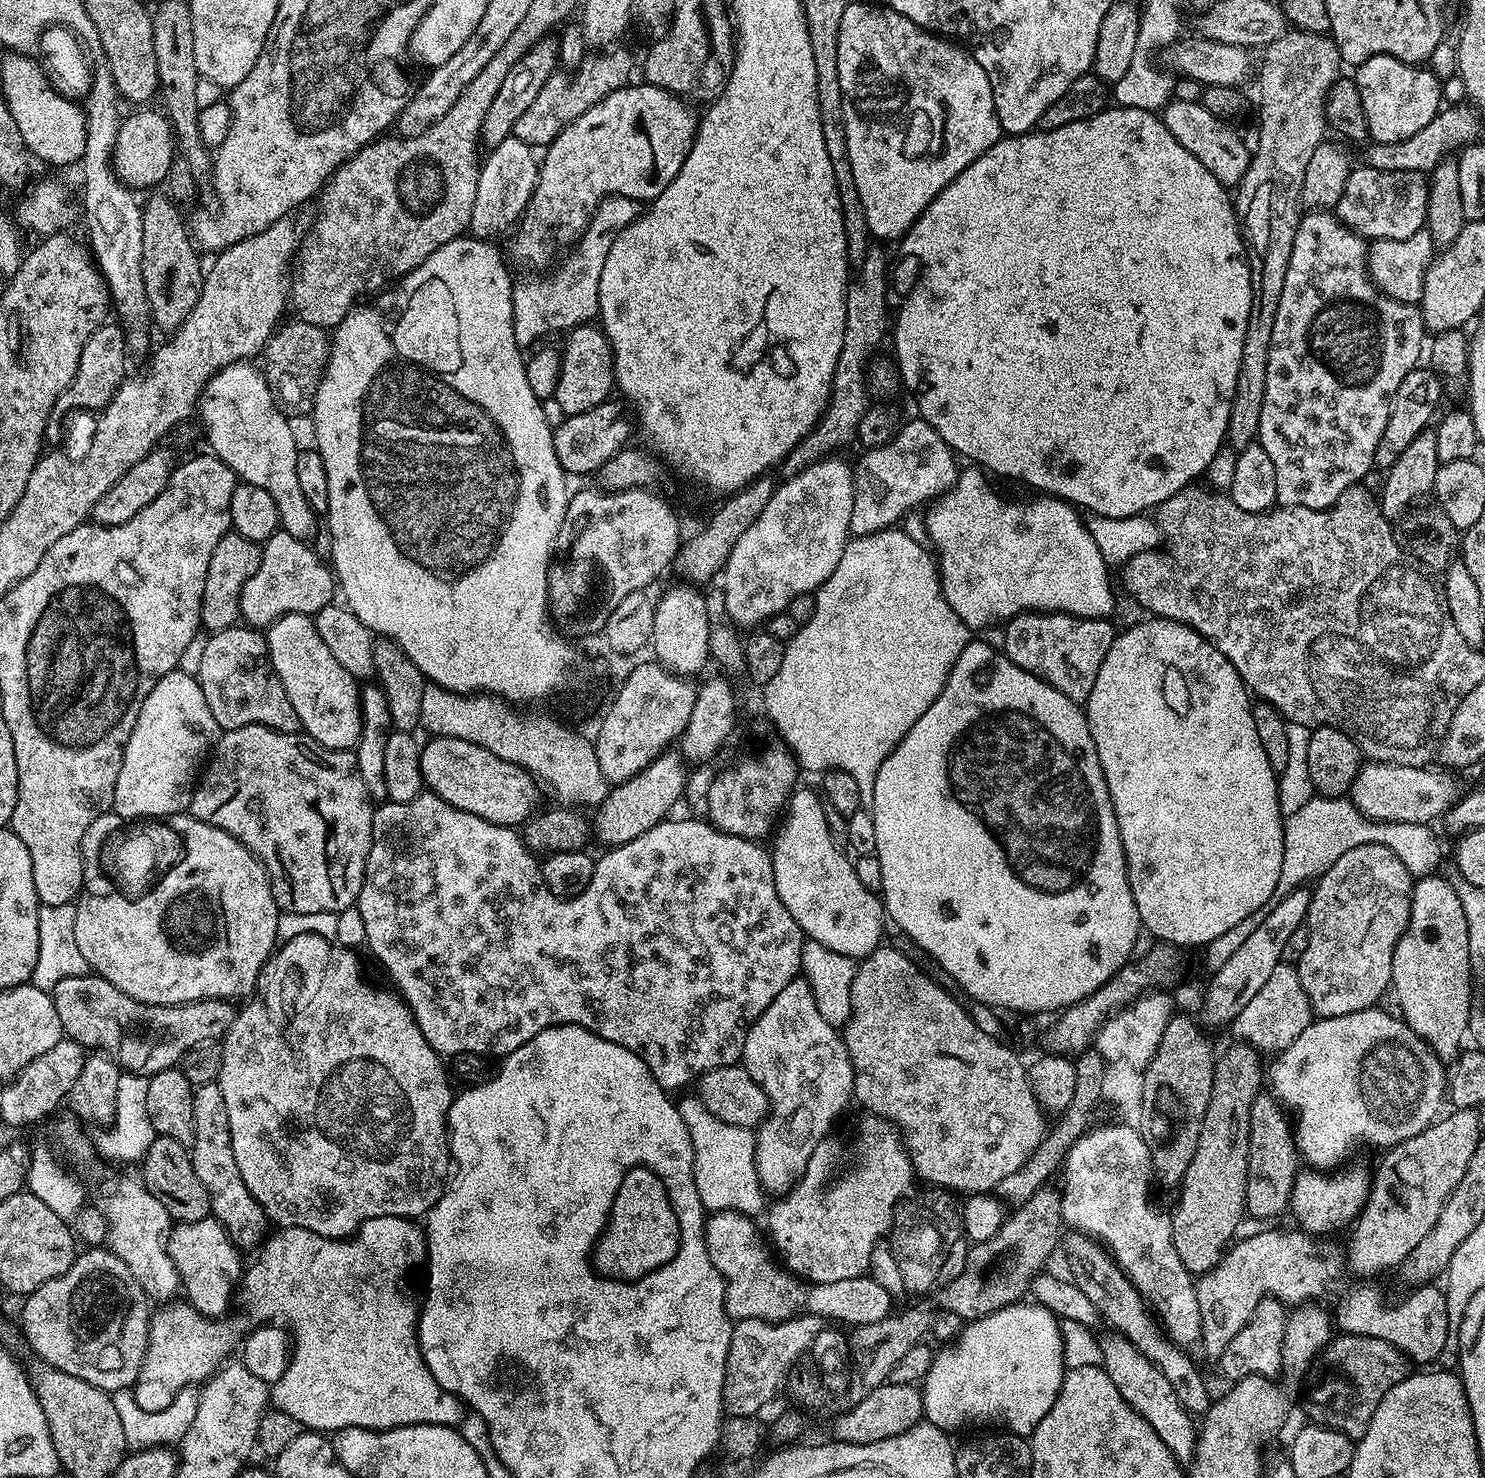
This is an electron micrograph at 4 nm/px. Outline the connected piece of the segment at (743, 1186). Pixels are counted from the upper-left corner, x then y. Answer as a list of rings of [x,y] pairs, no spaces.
[[[695,1094],[679,1097],[678,1107],[682,1122],[690,1130],[690,1142],[694,1146],[694,1182],[698,1186],[698,1198],[709,1212],[741,1212],[744,1216],[759,1217],[765,1211],[766,1193],[760,1187],[756,1169],[756,1133],[751,1128],[730,1126],[722,1118],[714,1118],[700,1097]]]

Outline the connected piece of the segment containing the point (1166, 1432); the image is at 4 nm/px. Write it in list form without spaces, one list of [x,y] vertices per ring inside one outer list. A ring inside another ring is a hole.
[[[1108,1330],[1105,1336],[1099,1337],[1099,1341],[1102,1367],[1106,1370],[1106,1374],[1110,1374],[1110,1382],[1118,1386],[1122,1398],[1126,1398],[1126,1402],[1130,1402],[1132,1409],[1142,1414],[1142,1418],[1146,1418],[1150,1426],[1154,1426],[1154,1434],[1158,1434],[1158,1438],[1162,1438],[1162,1442],[1170,1446],[1176,1460],[1191,1461],[1196,1449],[1198,1428],[1194,1423],[1193,1413],[1185,1410],[1182,1402],[1178,1402],[1178,1394],[1174,1394],[1174,1386],[1166,1382],[1162,1370],[1158,1370],[1158,1366],[1154,1366],[1154,1362],[1150,1362],[1146,1354],[1142,1354],[1126,1337],[1115,1330]]]

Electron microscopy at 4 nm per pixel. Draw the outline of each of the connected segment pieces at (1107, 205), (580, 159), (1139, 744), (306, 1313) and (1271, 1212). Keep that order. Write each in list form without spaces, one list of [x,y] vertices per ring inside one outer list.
[[[1109,106],[1109,107],[1107,107],[1107,108],[1105,108],[1105,109],[1104,109],[1104,111],[1102,111],[1102,112],[1099,112],[1099,113],[1098,113],[1098,114],[1094,114],[1094,118],[1086,118],[1086,119],[1085,119],[1085,120],[1083,120],[1083,121],[1082,121],[1082,122],[1070,122],[1070,126],[1058,126],[1058,130],[1033,130],[1033,131],[1030,131],[1030,132],[1024,132],[1024,133],[1022,133],[1022,134],[1021,134],[1021,136],[1009,136],[1009,135],[1005,135],[1005,136],[1004,136],[1004,137],[1003,137],[1003,138],[1001,138],[1001,140],[999,140],[999,142],[997,142],[997,144],[995,144],[995,145],[994,145],[994,146],[990,146],[990,150],[986,150],[986,154],[982,154],[982,155],[981,155],[981,156],[979,156],[979,157],[978,157],[978,158],[974,158],[974,162],[970,162],[970,166],[966,166],[966,170],[962,170],[962,174],[958,174],[958,178],[954,178],[954,182],[950,182],[950,186],[946,186],[946,190],[942,190],[942,194],[938,194],[938,198],[934,198],[934,202],[930,202],[930,206],[926,206],[926,210],[925,210],[925,211],[924,211],[924,212],[923,212],[923,213],[922,213],[922,215],[921,215],[921,216],[919,216],[919,218],[918,218],[918,219],[916,219],[916,221],[915,221],[915,222],[914,222],[914,226],[910,226],[910,230],[909,230],[909,231],[908,231],[908,232],[907,232],[907,233],[906,233],[906,235],[904,235],[904,236],[901,236],[901,237],[900,237],[900,239],[899,239],[899,241],[898,241],[898,247],[900,247],[900,253],[898,253],[898,254],[897,254],[897,256],[896,256],[896,269],[894,269],[894,267],[893,267],[893,268],[892,268],[892,269],[891,269],[891,272],[890,272],[890,292],[891,292],[891,295],[892,295],[892,296],[893,296],[893,297],[894,297],[894,327],[893,327],[893,328],[892,328],[892,329],[891,329],[891,332],[890,332],[890,340],[891,340],[891,338],[892,338],[892,344],[893,344],[893,346],[894,346],[894,347],[896,347],[896,356],[895,356],[895,355],[894,355],[894,363],[895,363],[895,365],[896,365],[896,367],[897,367],[897,369],[898,369],[898,375],[899,375],[899,377],[900,377],[900,379],[901,379],[901,381],[902,381],[902,384],[903,384],[903,387],[904,387],[904,388],[905,388],[905,389],[907,389],[907,388],[909,388],[909,390],[910,390],[910,391],[912,391],[912,396],[913,396],[913,398],[914,398],[914,399],[916,399],[916,408],[917,408],[917,410],[918,410],[918,411],[920,411],[920,412],[917,412],[917,413],[918,413],[918,416],[919,416],[919,419],[921,419],[921,420],[924,420],[924,421],[926,421],[926,423],[928,423],[928,424],[929,424],[929,425],[930,425],[930,426],[934,426],[934,430],[938,430],[938,434],[939,434],[939,435],[940,435],[940,437],[941,437],[941,438],[942,438],[942,439],[943,439],[943,440],[944,440],[944,441],[945,441],[945,442],[947,442],[947,443],[948,443],[948,444],[949,444],[949,446],[950,446],[950,447],[951,447],[951,448],[952,448],[952,451],[953,451],[953,452],[955,452],[955,453],[956,453],[956,455],[957,455],[957,457],[960,457],[960,458],[963,458],[963,459],[964,459],[964,456],[965,456],[965,458],[966,458],[966,459],[968,459],[968,462],[971,462],[971,463],[972,463],[972,464],[973,464],[973,465],[976,465],[976,466],[979,466],[979,467],[980,467],[980,468],[981,468],[981,469],[984,469],[984,470],[987,470],[987,471],[988,471],[988,472],[989,472],[989,473],[991,473],[991,475],[992,475],[992,476],[993,476],[993,477],[995,477],[995,476],[994,476],[994,475],[996,475],[996,476],[1009,476],[1009,478],[1010,478],[1010,479],[1012,479],[1012,480],[1021,480],[1021,482],[1022,482],[1022,483],[1024,483],[1024,484],[1029,484],[1029,486],[1030,486],[1030,487],[1032,487],[1032,488],[1037,488],[1037,490],[1038,490],[1038,491],[1037,491],[1037,493],[1040,493],[1040,494],[1047,494],[1047,495],[1049,495],[1049,496],[1051,496],[1051,497],[1053,497],[1053,498],[1055,498],[1055,499],[1058,499],[1058,500],[1067,500],[1067,501],[1068,501],[1068,503],[1069,503],[1069,504],[1071,504],[1071,505],[1073,505],[1073,506],[1075,506],[1075,507],[1076,507],[1076,508],[1077,508],[1077,509],[1080,509],[1080,510],[1083,510],[1083,511],[1084,511],[1084,512],[1085,512],[1085,513],[1088,513],[1088,514],[1091,514],[1091,515],[1094,515],[1094,516],[1105,516],[1105,517],[1106,517],[1106,518],[1114,518],[1114,519],[1115,519],[1115,520],[1121,520],[1121,519],[1122,519],[1122,518],[1130,518],[1130,517],[1131,517],[1131,516],[1138,516],[1138,515],[1141,515],[1141,514],[1144,514],[1144,513],[1147,513],[1147,512],[1148,512],[1148,511],[1149,511],[1149,510],[1156,510],[1156,509],[1159,509],[1159,506],[1160,506],[1160,504],[1161,504],[1161,503],[1162,503],[1162,502],[1166,502],[1166,501],[1167,501],[1167,500],[1168,500],[1168,499],[1169,499],[1169,498],[1170,498],[1170,497],[1172,497],[1172,496],[1173,496],[1173,495],[1174,495],[1174,494],[1178,494],[1178,493],[1179,493],[1179,492],[1181,492],[1181,490],[1182,490],[1182,489],[1184,489],[1184,488],[1186,488],[1186,487],[1189,487],[1189,486],[1192,486],[1192,485],[1195,485],[1195,484],[1196,484],[1196,483],[1197,483],[1197,481],[1199,481],[1199,480],[1196,480],[1196,479],[1198,479],[1198,478],[1199,478],[1199,476],[1200,476],[1200,479],[1201,479],[1201,477],[1203,477],[1203,476],[1204,476],[1204,475],[1205,475],[1205,473],[1207,473],[1207,471],[1208,471],[1208,467],[1209,467],[1209,466],[1210,466],[1210,462],[1214,462],[1214,458],[1215,458],[1215,457],[1216,457],[1216,455],[1217,455],[1217,454],[1218,454],[1218,450],[1219,450],[1219,449],[1220,449],[1220,448],[1222,448],[1222,447],[1225,447],[1225,444],[1226,444],[1226,437],[1227,437],[1227,435],[1228,435],[1228,423],[1229,423],[1229,422],[1230,422],[1230,410],[1231,410],[1231,409],[1232,409],[1232,403],[1233,403],[1233,402],[1234,402],[1234,390],[1235,390],[1235,389],[1236,389],[1236,387],[1237,387],[1237,386],[1238,386],[1238,368],[1239,368],[1239,367],[1240,367],[1240,366],[1242,366],[1242,342],[1246,342],[1246,322],[1247,322],[1247,321],[1248,321],[1248,319],[1249,319],[1249,318],[1250,318],[1250,302],[1251,302],[1251,301],[1252,301],[1252,283],[1251,283],[1251,282],[1250,282],[1250,266],[1249,266],[1249,265],[1248,265],[1248,250],[1247,250],[1247,247],[1246,247],[1246,245],[1245,245],[1245,242],[1244,242],[1244,238],[1243,238],[1243,235],[1242,235],[1242,233],[1241,233],[1241,230],[1240,230],[1240,221],[1239,221],[1239,220],[1237,220],[1237,219],[1236,219],[1236,205],[1235,205],[1235,203],[1234,203],[1234,200],[1233,200],[1233,197],[1232,197],[1232,196],[1231,196],[1231,195],[1230,195],[1230,192],[1229,192],[1229,189],[1228,189],[1228,188],[1227,188],[1227,187],[1226,187],[1226,186],[1225,186],[1225,184],[1223,184],[1223,183],[1222,183],[1222,182],[1218,182],[1218,178],[1214,178],[1214,174],[1210,174],[1210,170],[1206,170],[1206,166],[1202,166],[1202,162],[1198,162],[1198,158],[1194,158],[1194,154],[1190,154],[1190,150],[1186,150],[1186,146],[1182,146],[1182,142],[1178,142],[1178,138],[1174,138],[1174,134],[1170,134],[1170,130],[1166,130],[1166,126],[1165,126],[1165,125],[1164,125],[1164,121],[1163,121],[1163,119],[1161,119],[1161,117],[1160,117],[1160,116],[1159,116],[1159,115],[1157,115],[1157,113],[1156,113],[1156,112],[1155,112],[1155,111],[1140,111],[1140,110],[1138,110],[1138,109],[1134,109],[1134,108],[1124,108],[1124,107],[1119,107],[1119,106]]]
[[[647,82],[636,83],[629,83],[606,94],[606,98],[590,106],[586,114],[574,118],[574,122],[566,125],[552,139],[551,144],[543,149],[536,189],[511,233],[511,259],[516,259],[522,267],[536,268],[532,270],[551,269],[557,257],[571,249],[588,229],[592,215],[605,199],[609,196],[625,196],[628,200],[641,202],[657,200],[662,190],[674,182],[678,170],[682,170],[696,140],[698,112],[692,109],[695,107],[683,96],[675,96],[665,88]]]
[[[1144,618],[1141,624],[1136,624],[1133,628],[1128,628],[1125,632],[1121,631],[1117,635],[1115,642],[1110,646],[1110,650],[1106,654],[1106,658],[1102,658],[1102,670],[1098,670],[1098,679],[1094,682],[1094,690],[1090,690],[1090,698],[1086,701],[1086,715],[1088,717],[1088,725],[1090,726],[1090,734],[1094,738],[1094,746],[1098,750],[1098,762],[1104,771],[1106,778],[1106,786],[1108,793],[1112,799],[1112,809],[1116,815],[1118,822],[1118,830],[1122,838],[1122,846],[1124,847],[1124,857],[1128,863],[1128,881],[1130,882],[1130,890],[1134,894],[1134,906],[1140,915],[1140,922],[1145,933],[1148,932],[1152,936],[1157,936],[1157,941],[1171,944],[1177,949],[1196,948],[1205,946],[1212,942],[1214,938],[1218,938],[1220,934],[1225,934],[1226,930],[1231,930],[1238,922],[1242,922],[1248,914],[1251,914],[1262,906],[1264,902],[1274,892],[1274,886],[1278,883],[1279,870],[1282,867],[1282,850],[1283,850],[1283,828],[1282,813],[1280,811],[1280,803],[1278,802],[1278,773],[1270,766],[1270,758],[1266,758],[1266,750],[1262,750],[1262,741],[1258,738],[1258,730],[1254,730],[1254,714],[1252,713],[1253,701],[1250,699],[1248,687],[1244,685],[1244,679],[1238,674],[1238,670],[1226,658],[1226,654],[1219,652],[1212,645],[1211,640],[1207,640],[1200,632],[1195,632],[1188,624],[1183,624],[1177,620],[1166,620],[1163,618]]]
[[[383,1216],[362,1222],[362,1226],[355,1236],[343,1240],[331,1240],[322,1234],[314,1234],[310,1230],[301,1228],[285,1228],[274,1232],[263,1241],[262,1247],[259,1249],[260,1257],[249,1268],[247,1265],[246,1271],[243,1273],[238,1285],[238,1308],[240,1304],[245,1318],[252,1323],[252,1326],[264,1326],[269,1322],[275,1322],[290,1333],[291,1348],[293,1347],[292,1357],[289,1358],[284,1373],[277,1378],[276,1385],[272,1388],[272,1400],[276,1403],[273,1404],[275,1411],[290,1414],[290,1418],[294,1418],[300,1423],[301,1429],[315,1430],[321,1434],[335,1434],[343,1428],[365,1428],[375,1432],[385,1432],[391,1428],[401,1428],[411,1424],[459,1425],[466,1415],[465,1405],[459,1396],[444,1392],[438,1386],[438,1382],[434,1382],[434,1374],[430,1374],[430,1370],[422,1358],[420,1343],[416,1337],[422,1303],[421,1293],[416,1293],[416,1275],[419,1272],[421,1275],[426,1264],[426,1241],[423,1227],[415,1219],[407,1216]]]
[[[1261,1094],[1254,1098],[1254,1106],[1250,1110],[1250,1138],[1248,1139],[1248,1181],[1246,1182],[1246,1198],[1244,1199],[1244,1206],[1249,1217],[1253,1216],[1256,1220],[1272,1220],[1275,1216],[1280,1216],[1289,1211],[1292,1203],[1292,1186],[1296,1181],[1298,1175],[1298,1167],[1296,1168],[1296,1160],[1298,1164],[1298,1153],[1296,1150],[1296,1138],[1294,1135],[1294,1124],[1290,1119],[1288,1121],[1289,1113],[1285,1111],[1279,1100],[1271,1094]]]

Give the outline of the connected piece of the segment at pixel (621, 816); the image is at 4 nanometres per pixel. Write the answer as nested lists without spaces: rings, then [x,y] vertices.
[[[679,751],[663,752],[650,762],[634,778],[623,780],[609,791],[608,797],[595,809],[594,836],[608,848],[617,848],[650,830],[656,824],[669,819],[672,807],[680,800],[684,792],[684,783],[688,780],[689,769]]]

